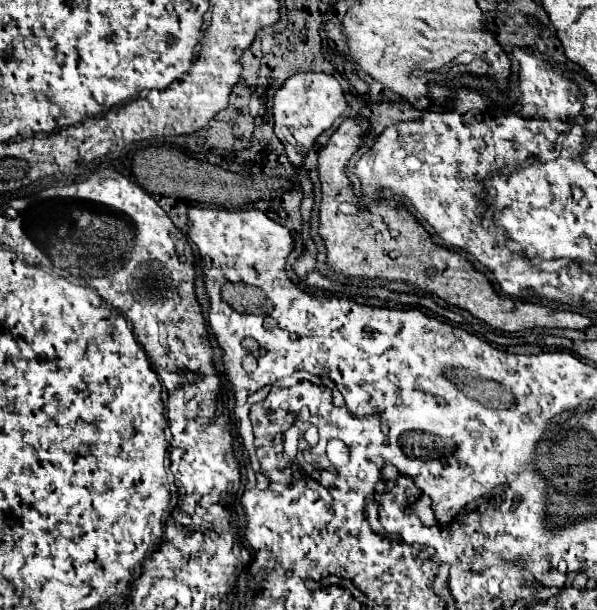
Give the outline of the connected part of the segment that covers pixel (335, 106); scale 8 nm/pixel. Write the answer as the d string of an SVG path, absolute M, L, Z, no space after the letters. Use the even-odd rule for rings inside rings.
M297 74L285 80L273 98L275 134L283 142L287 158L293 166L301 168L303 158L311 150L315 138L333 126L345 110L345 96L341 84L327 74Z

